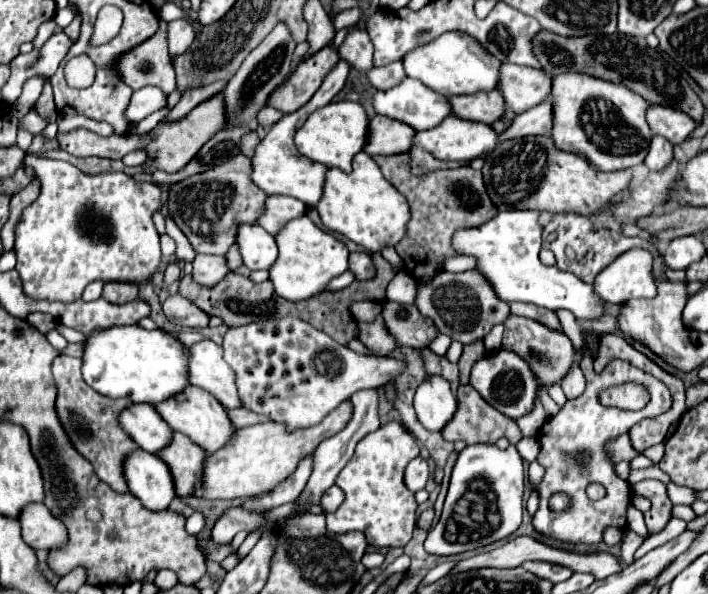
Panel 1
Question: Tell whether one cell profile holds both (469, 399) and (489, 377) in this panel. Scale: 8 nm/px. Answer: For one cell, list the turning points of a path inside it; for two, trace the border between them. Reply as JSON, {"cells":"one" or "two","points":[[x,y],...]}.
{"cells":"two","points":[[469,383],[483,397],[483,400],[486,400],[493,408],[517,421]]}

